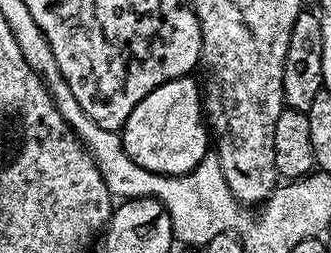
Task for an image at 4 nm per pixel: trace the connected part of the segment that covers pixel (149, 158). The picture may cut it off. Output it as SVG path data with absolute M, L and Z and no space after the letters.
M195 77L175 78L150 92L130 112L122 131L124 150L142 168L155 174L189 174L206 153L202 90Z

